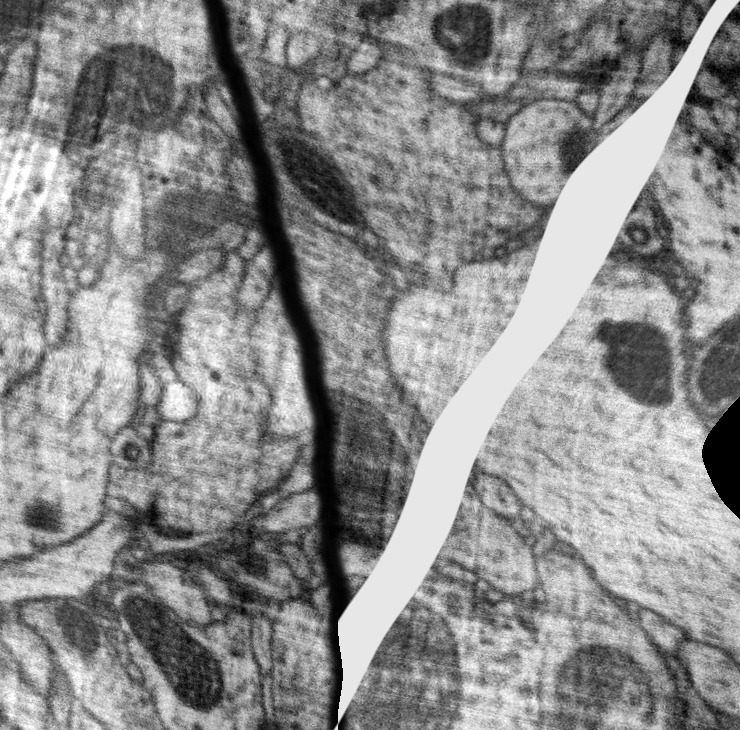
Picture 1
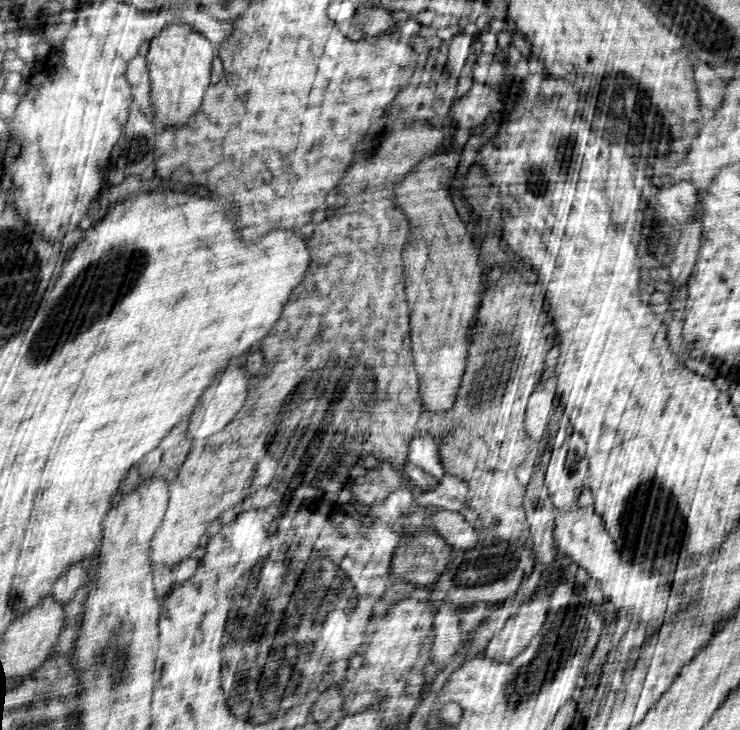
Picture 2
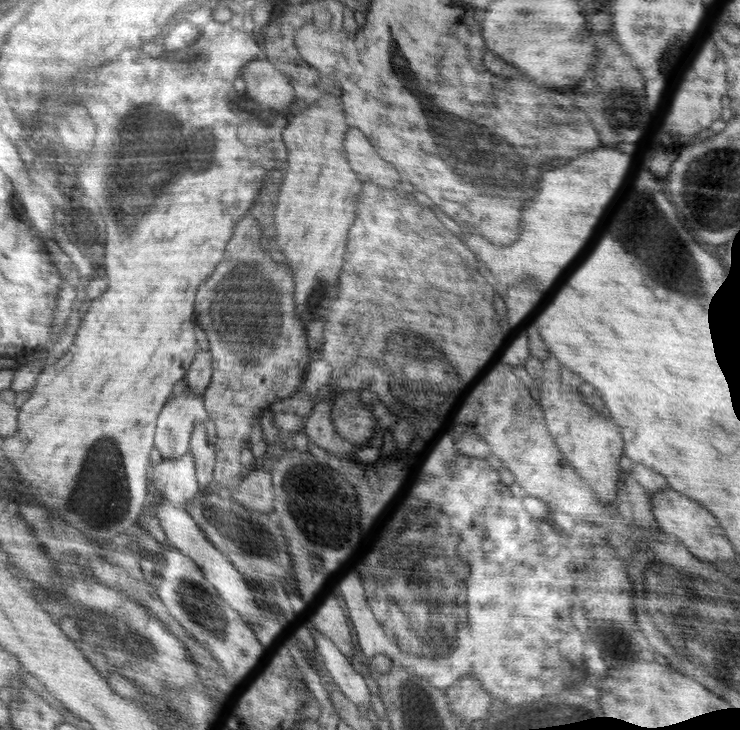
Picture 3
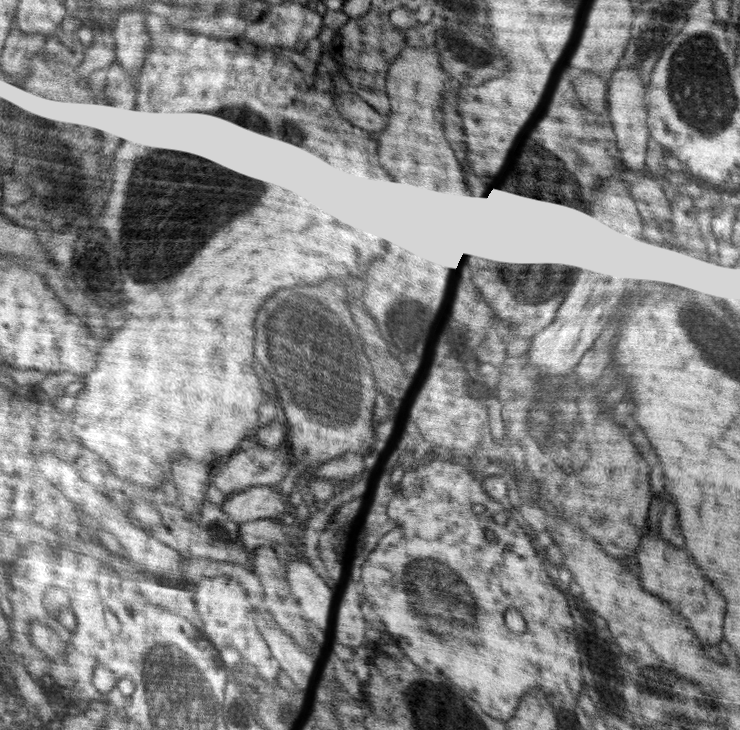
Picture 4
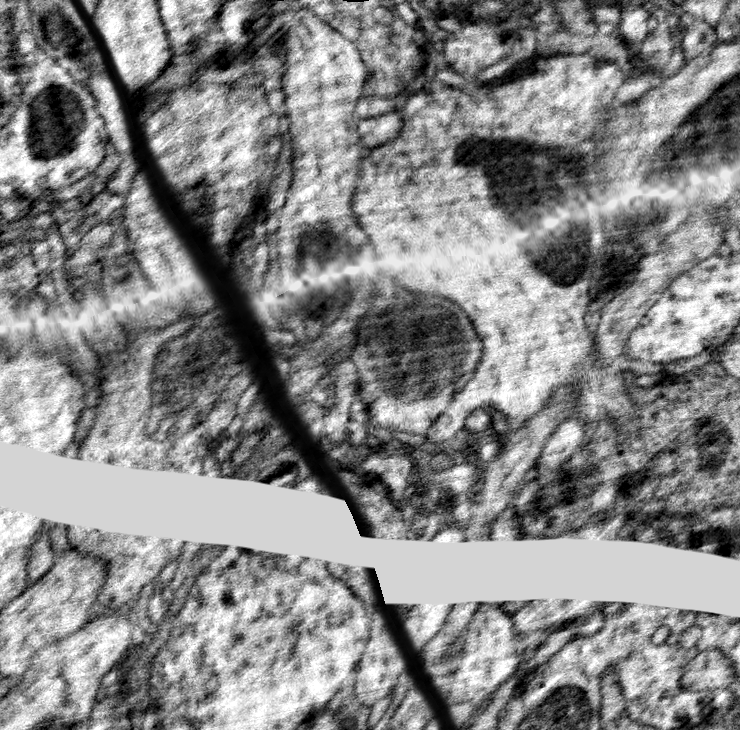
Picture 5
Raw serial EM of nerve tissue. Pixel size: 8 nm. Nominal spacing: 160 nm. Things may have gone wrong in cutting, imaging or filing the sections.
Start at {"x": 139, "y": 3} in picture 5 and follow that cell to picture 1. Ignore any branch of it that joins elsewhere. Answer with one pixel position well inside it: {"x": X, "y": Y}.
{"x": 547, "y": 147}

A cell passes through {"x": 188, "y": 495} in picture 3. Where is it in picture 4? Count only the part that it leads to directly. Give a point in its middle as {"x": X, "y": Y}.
{"x": 259, "y": 503}

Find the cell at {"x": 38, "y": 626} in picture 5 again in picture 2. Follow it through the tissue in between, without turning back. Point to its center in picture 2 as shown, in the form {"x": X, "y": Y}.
{"x": 28, "y": 642}

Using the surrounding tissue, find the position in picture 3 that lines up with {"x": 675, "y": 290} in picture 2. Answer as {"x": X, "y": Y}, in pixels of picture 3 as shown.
{"x": 81, "y": 280}

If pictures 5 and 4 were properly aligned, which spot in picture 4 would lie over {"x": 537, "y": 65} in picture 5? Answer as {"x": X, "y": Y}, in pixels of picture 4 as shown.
{"x": 230, "y": 46}

